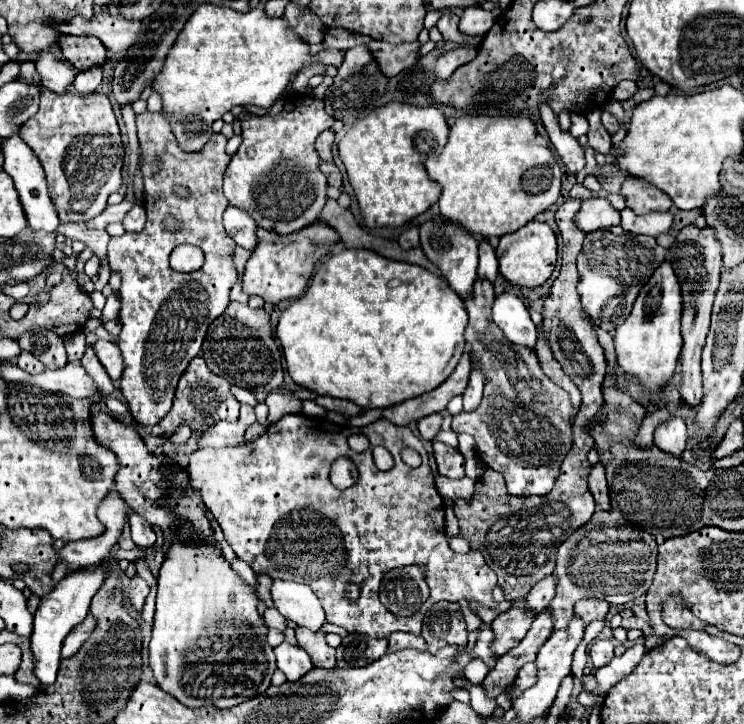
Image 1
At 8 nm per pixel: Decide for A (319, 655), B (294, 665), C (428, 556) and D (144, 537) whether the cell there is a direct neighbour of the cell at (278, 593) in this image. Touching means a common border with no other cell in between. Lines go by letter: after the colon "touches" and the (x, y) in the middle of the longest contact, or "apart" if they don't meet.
A: touches (309, 629)
B: apart
C: touches (311, 589)
D: apart

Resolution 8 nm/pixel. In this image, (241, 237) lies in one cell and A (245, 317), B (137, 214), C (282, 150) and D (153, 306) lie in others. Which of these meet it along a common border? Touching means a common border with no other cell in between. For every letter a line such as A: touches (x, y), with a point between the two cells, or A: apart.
A: apart
B: apart
C: touches (245, 211)
D: touches (226, 229)

